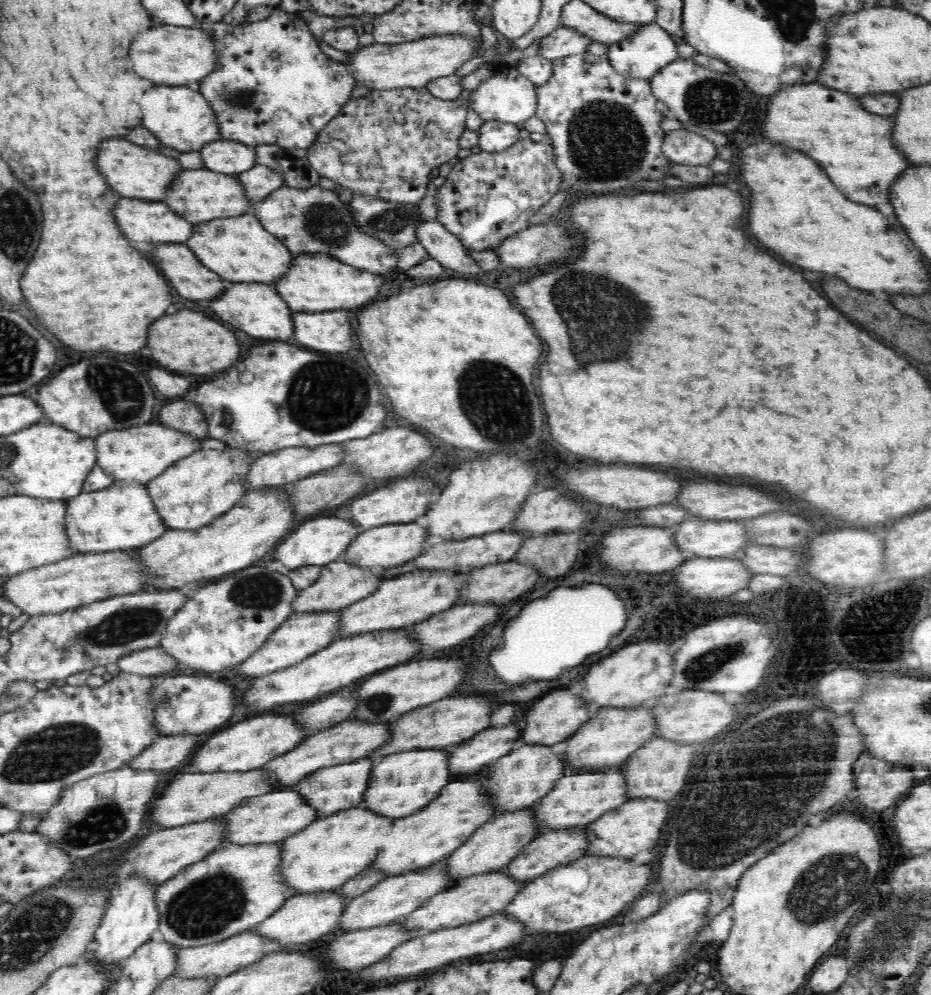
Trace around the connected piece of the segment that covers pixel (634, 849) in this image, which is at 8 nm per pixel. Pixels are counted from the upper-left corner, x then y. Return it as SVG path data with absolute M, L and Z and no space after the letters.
M650 799L625 801L622 806L605 812L600 818L584 826L582 856L630 860L638 852L654 848L658 836L662 834L666 812L668 812L668 806L664 802Z

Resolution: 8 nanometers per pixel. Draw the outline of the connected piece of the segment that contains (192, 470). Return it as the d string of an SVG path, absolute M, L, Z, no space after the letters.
M199 448L147 482L146 496L150 497L163 524L168 529L196 530L230 510L244 495L240 474L244 474L248 466L246 452L232 448L225 451Z

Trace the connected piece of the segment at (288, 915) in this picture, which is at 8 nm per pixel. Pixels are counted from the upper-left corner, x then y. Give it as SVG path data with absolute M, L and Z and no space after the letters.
M335 891L329 893L306 893L288 897L282 903L278 910L274 911L266 920L256 925L254 933L260 939L278 946L278 950L290 948L290 946L302 946L316 940L324 938L331 930L335 930L335 923L338 922L338 916L342 914L342 908L345 906L340 901L340 895Z

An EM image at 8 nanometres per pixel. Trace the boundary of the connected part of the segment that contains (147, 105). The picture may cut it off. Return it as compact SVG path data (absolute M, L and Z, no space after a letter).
M158 86L142 96L142 110L146 128L149 128L165 146L181 152L200 152L205 146L222 140L221 122L213 103L201 90L187 86Z

